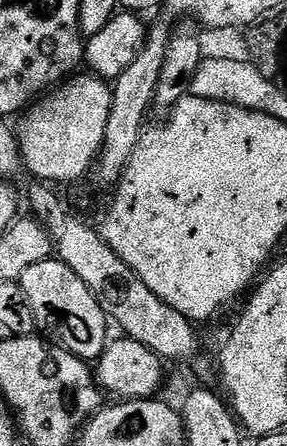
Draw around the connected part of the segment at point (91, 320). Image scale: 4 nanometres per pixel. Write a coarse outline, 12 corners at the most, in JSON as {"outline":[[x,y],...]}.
{"outline":[[64,261],[18,283],[37,330],[95,362],[110,318]]}

